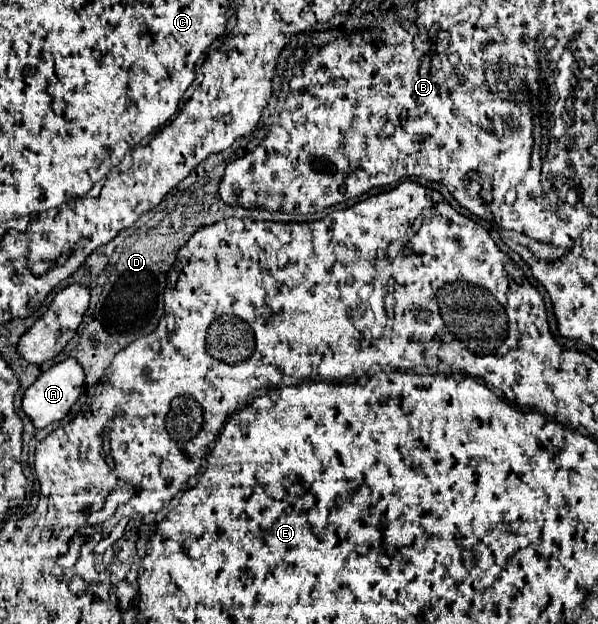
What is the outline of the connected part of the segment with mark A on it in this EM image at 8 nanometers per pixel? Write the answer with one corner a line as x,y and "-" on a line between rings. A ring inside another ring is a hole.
67,357
55,363
51,369
47,369
23,395
23,411
33,421
35,429
43,429
53,421
61,421
83,393
83,381
85,381
83,367
73,357

